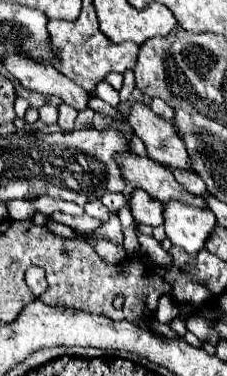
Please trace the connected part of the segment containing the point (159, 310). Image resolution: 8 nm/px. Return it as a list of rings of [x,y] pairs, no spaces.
[[[160,296],[158,298],[158,306],[156,306],[156,318],[162,322],[162,324],[168,324],[170,320],[174,320],[176,316],[180,314],[180,310],[172,304],[172,300],[168,300],[168,296]]]

